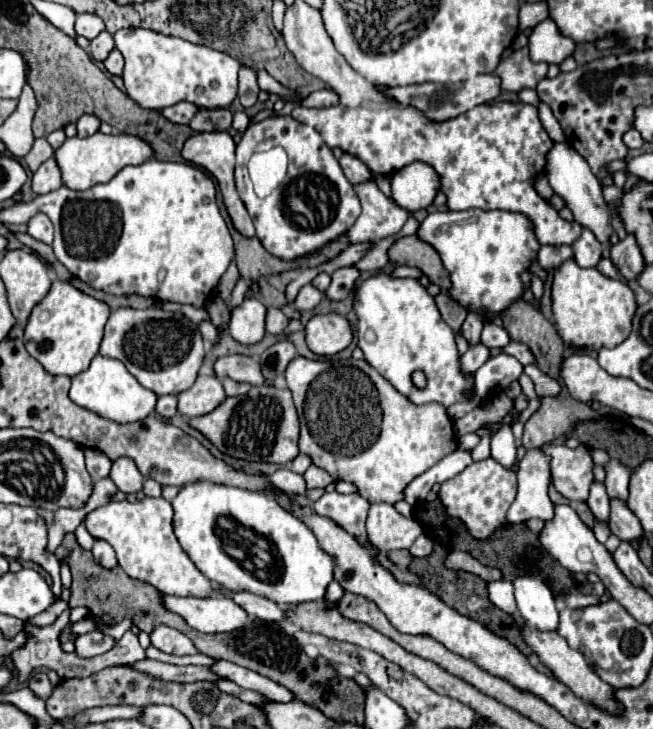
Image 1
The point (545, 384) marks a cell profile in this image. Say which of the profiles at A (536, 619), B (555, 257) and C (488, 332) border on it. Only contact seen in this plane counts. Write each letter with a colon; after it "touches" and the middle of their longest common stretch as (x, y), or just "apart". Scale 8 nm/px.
A: apart
B: apart
C: apart

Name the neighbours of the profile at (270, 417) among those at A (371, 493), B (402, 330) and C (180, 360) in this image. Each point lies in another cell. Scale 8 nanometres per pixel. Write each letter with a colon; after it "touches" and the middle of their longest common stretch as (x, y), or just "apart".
A: touches (298, 418)
B: apart
C: apart

